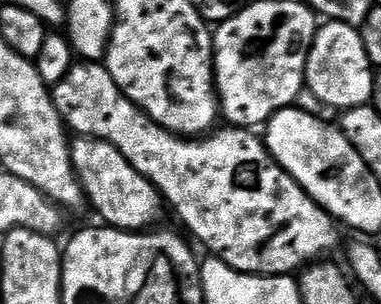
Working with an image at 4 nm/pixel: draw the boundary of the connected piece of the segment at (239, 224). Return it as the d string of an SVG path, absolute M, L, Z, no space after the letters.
M101 62L74 63L73 69L64 78L52 85L51 95L53 105L70 133L77 132L73 134L81 138L102 140L119 149L123 158L127 158L139 174L153 183L162 201L177 211L178 218L189 227L188 235L194 241L197 239L203 247L210 248L216 259L236 272L245 272L249 276L293 276L336 250L342 232L338 221L301 189L294 176L281 169L260 135L232 126L200 138L186 138L168 132L121 93L115 78L111 78Z

